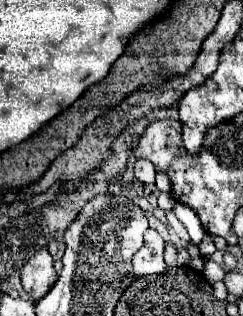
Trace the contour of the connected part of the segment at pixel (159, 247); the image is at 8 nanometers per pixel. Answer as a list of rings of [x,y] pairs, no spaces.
[[[157,230],[145,232],[145,242],[133,256],[133,274],[135,276],[147,276],[147,274],[161,274],[165,270],[163,262],[163,238]]]

